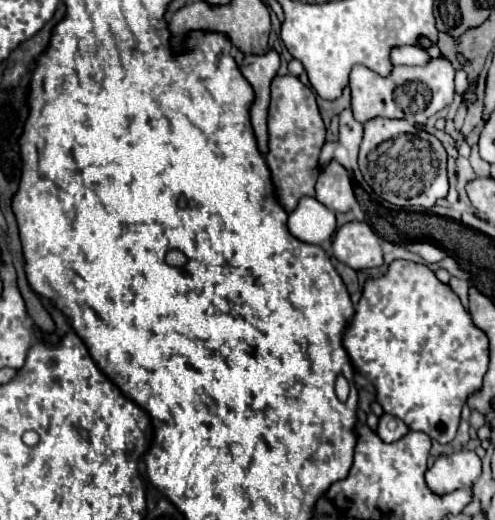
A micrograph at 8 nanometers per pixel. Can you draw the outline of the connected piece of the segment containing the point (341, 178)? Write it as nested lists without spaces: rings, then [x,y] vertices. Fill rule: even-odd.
[[[336,159],[322,167],[316,183],[316,199],[332,211],[350,211],[356,203],[350,177]]]

